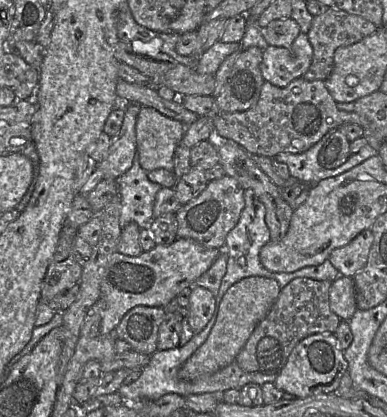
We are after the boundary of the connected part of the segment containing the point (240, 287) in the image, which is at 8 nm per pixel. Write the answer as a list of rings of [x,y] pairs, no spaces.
[[[251,276],[233,284],[224,294],[215,324],[206,341],[178,371],[184,381],[215,373],[235,361],[256,326],[266,317],[277,300],[281,287],[273,278]]]

